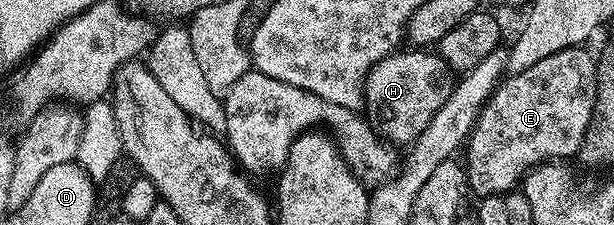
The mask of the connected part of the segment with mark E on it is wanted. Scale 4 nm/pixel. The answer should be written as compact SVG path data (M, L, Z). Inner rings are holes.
M584 46L568 47L559 53L551 53L551 57L535 61L535 65L523 69L523 73L509 75L493 92L467 140L467 187L472 194L474 191L477 197L504 196L524 180L525 172L530 167L550 161L569 161L576 156L593 116L597 93L597 59L594 52L585 50L589 49Z

